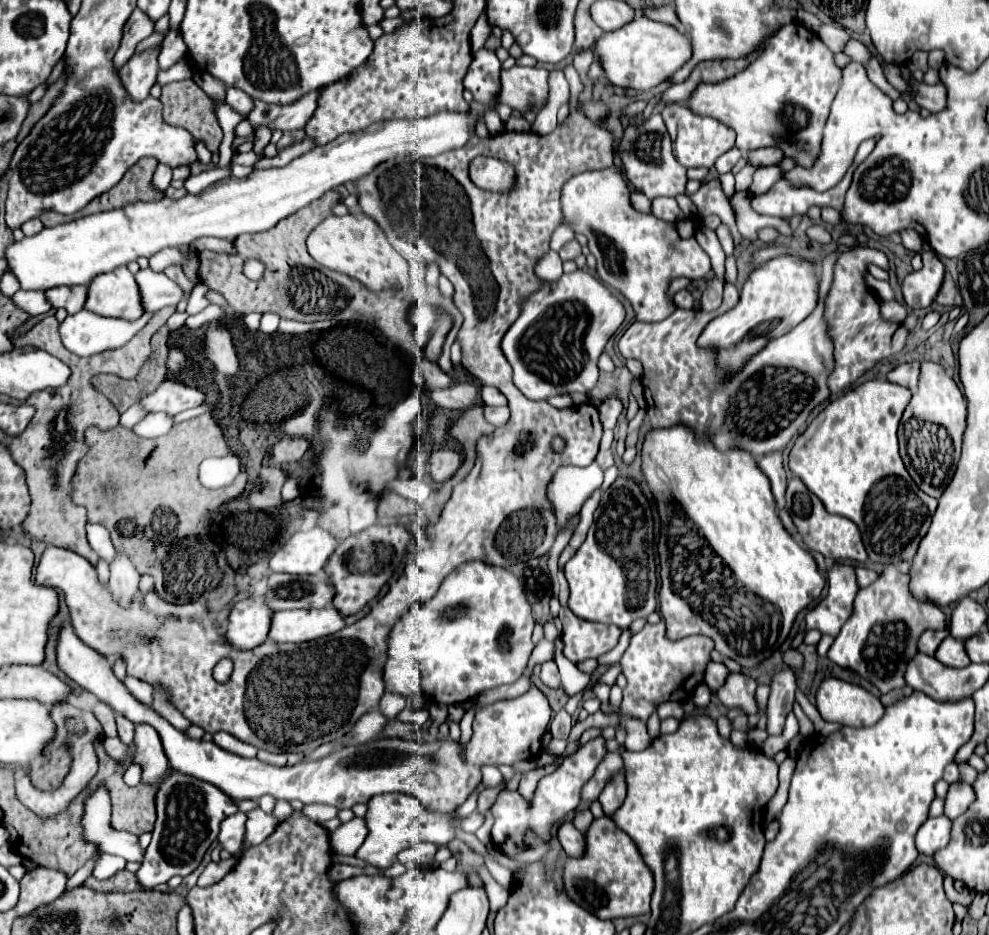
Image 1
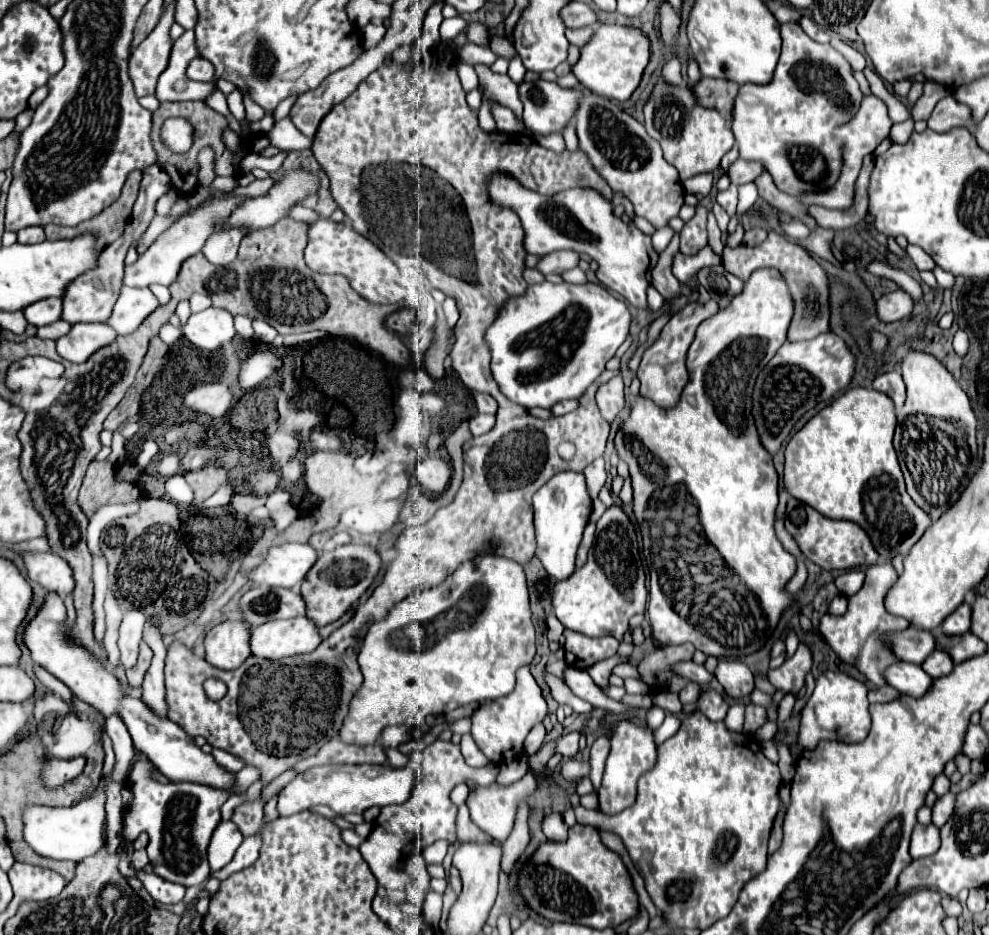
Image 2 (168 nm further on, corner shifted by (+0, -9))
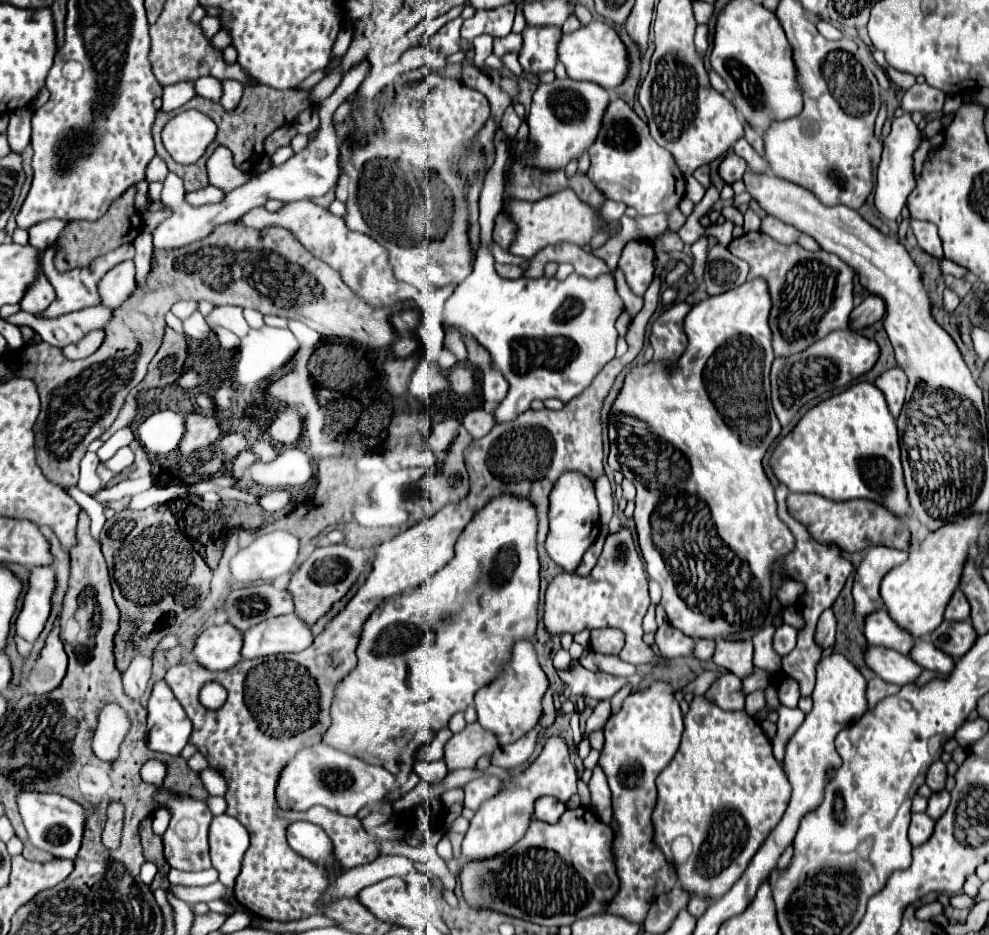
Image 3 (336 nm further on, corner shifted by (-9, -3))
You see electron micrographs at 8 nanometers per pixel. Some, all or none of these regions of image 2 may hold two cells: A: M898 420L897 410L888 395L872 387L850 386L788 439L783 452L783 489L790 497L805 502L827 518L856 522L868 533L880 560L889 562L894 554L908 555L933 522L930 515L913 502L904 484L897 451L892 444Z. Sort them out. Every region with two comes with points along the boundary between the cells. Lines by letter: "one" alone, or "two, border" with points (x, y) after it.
A: one

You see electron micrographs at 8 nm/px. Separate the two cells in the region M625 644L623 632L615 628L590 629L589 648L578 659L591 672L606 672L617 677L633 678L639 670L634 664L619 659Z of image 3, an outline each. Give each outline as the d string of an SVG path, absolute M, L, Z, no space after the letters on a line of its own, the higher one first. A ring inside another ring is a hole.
M615 628L590 629L589 649L600 655L619 655L625 644L623 632Z
M585 649L581 657L578 659L581 666L591 672L606 672L617 677L633 678L631 674L635 674L639 670L634 664L627 664L619 659L619 655L600 655L592 652L591 649Z

